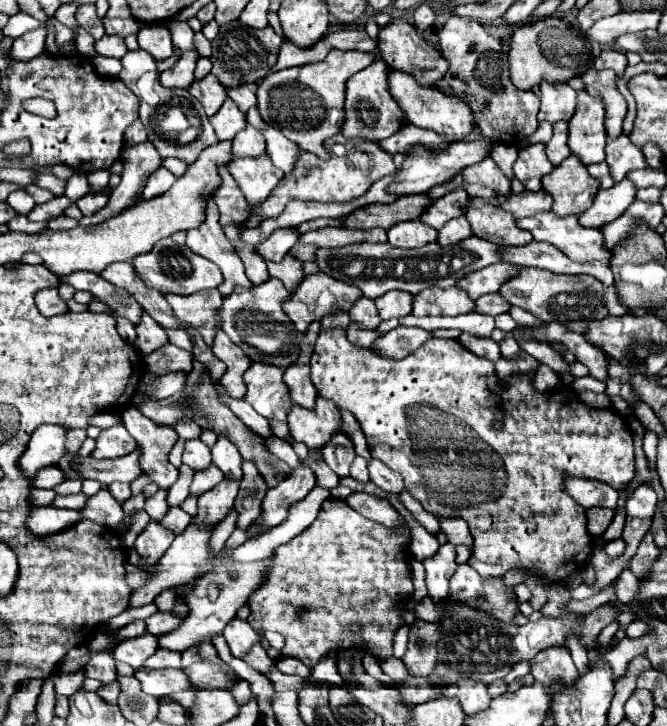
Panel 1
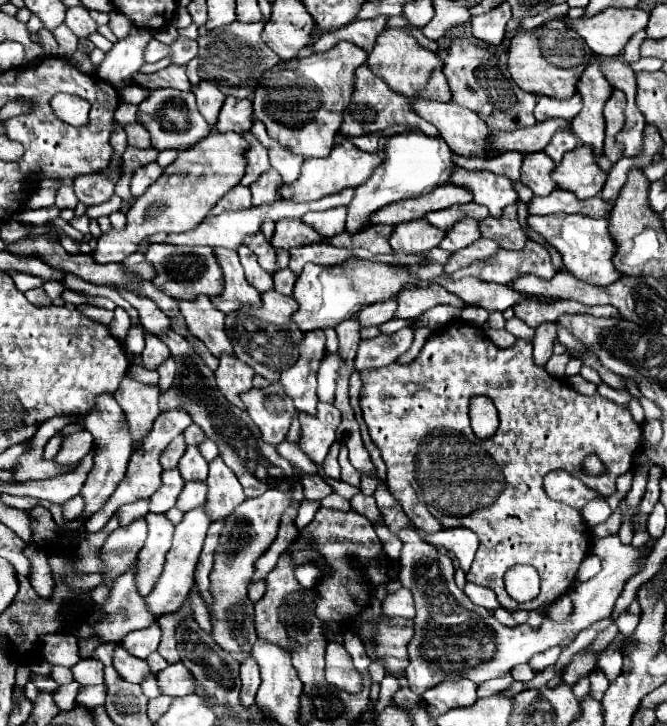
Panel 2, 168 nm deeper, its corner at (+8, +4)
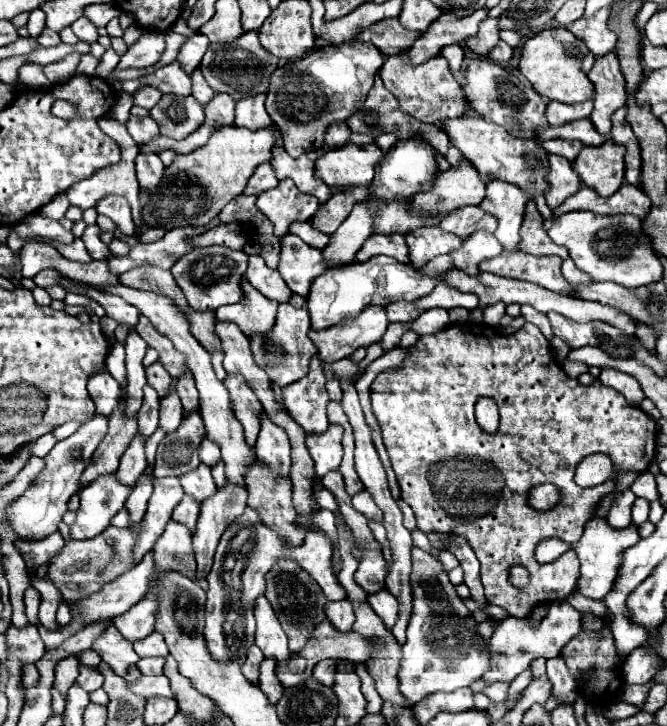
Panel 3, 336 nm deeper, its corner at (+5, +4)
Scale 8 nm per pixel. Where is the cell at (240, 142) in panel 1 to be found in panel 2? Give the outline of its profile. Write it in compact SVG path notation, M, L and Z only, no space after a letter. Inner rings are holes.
M243 133L243 137L251 143L251 147L249 147L249 151L245 153L249 165L247 165L247 173L245 173L243 181L241 181L241 185L249 187L249 185L253 185L253 181L257 181L265 171L269 171L271 165L269 165L269 157L267 157L265 147L263 147L251 133Z

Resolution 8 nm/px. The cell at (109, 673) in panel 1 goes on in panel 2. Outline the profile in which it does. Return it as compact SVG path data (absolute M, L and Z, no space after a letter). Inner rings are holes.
M81 659L77 665L71 667L73 679L79 685L101 685L103 683L103 665L95 659Z

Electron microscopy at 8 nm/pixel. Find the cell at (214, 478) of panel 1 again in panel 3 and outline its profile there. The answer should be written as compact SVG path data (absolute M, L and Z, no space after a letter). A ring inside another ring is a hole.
M184 495L184 499L178 503L178 507L174 509L172 519L176 519L178 523L186 525L190 531L194 531L196 527L196 519L200 515L200 503L192 497L192 495Z

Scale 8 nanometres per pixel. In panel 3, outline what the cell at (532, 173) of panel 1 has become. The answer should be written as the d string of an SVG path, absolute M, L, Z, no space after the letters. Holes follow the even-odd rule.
M548 155L548 189L544 191L548 207L558 207L568 195L576 193L582 185L578 175L572 171L572 165L566 159L560 159L560 155Z

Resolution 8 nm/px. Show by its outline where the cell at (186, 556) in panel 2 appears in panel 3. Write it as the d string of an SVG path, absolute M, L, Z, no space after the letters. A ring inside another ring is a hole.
M158 587L148 591L144 595L144 599L140 603L136 603L136 607L132 607L124 615L116 617L114 625L128 641L136 641L154 631L156 613L158 613Z

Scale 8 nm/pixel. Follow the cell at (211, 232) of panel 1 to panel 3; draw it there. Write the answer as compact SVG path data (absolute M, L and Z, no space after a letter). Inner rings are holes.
M246 279L240 281L244 297L236 305L218 307L216 319L218 321L232 321L236 323L244 335L266 335L272 329L272 323L276 319L276 301L266 299L260 295Z

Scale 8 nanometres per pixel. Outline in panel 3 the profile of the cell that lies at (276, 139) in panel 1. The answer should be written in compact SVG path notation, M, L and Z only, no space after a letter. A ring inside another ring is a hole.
M276 143L272 149L272 167L278 179L292 179L300 191L316 195L320 203L326 203L332 197L332 189L326 189L324 183L320 183L314 175L314 163L306 155L294 159L280 143Z

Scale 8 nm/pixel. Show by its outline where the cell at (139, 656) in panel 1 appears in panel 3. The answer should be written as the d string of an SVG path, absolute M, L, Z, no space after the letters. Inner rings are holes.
M152 633L144 639L136 639L134 651L140 657L166 657L168 655L168 647L166 647L164 637L160 633Z

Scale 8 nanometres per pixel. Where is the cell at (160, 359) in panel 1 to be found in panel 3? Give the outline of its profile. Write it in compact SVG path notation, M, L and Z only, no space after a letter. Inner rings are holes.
M172 381L168 395L160 399L160 405L162 405L160 407L160 427L170 433L176 427L180 427L180 421L182 421L182 403L176 393L176 381Z

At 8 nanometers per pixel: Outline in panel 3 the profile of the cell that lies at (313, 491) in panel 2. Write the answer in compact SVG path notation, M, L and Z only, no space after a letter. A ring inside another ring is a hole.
M338 501L338 511L342 515L342 519L346 521L346 525L354 531L358 545L364 553L358 571L354 573L354 581L368 593L372 595L374 591L380 591L384 587L384 577L386 577L386 561L382 557L382 549L380 543L374 541L372 531L368 527L368 521L364 519L364 515L360 511L356 511L352 505Z

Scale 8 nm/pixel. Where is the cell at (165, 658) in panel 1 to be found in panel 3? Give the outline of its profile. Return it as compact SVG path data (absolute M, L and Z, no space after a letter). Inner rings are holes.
M154 657L154 659L140 659L144 667L144 671L140 669L142 675L162 675L162 667L164 667L164 659L162 657Z

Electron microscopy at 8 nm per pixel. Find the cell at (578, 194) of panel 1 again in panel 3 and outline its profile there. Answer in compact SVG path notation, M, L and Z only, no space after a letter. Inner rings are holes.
M610 139L598 147L582 147L572 169L586 187L608 197L624 183L624 147Z

